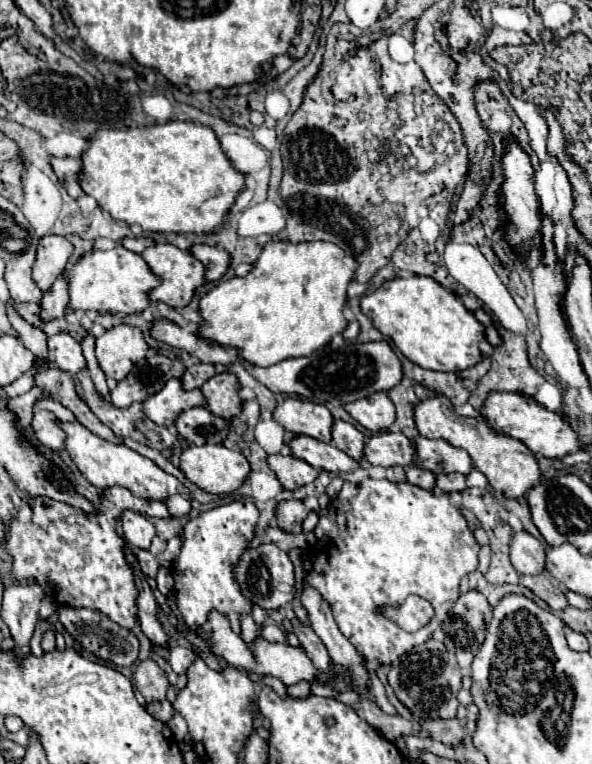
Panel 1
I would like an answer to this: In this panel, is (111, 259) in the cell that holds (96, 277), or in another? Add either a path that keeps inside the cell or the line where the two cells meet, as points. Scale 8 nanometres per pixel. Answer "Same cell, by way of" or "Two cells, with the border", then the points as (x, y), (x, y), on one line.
Same cell, by way of (99, 267)

